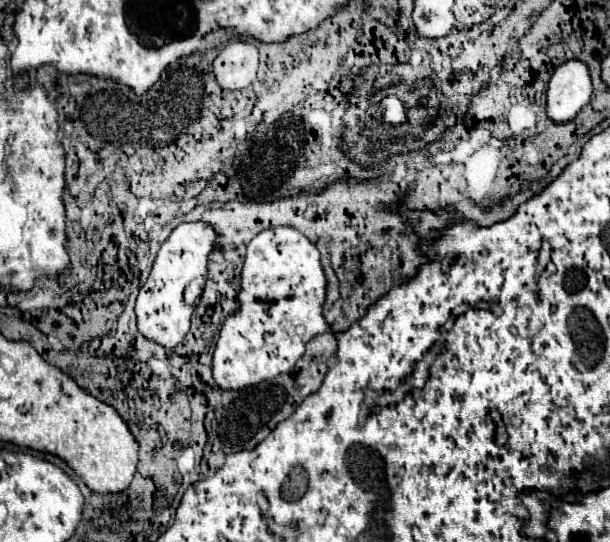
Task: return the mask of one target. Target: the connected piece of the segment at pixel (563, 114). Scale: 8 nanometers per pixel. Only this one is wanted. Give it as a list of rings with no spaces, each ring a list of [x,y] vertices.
[[[567,61],[555,69],[547,89],[547,117],[561,125],[571,121],[591,97],[589,69],[581,61]]]

